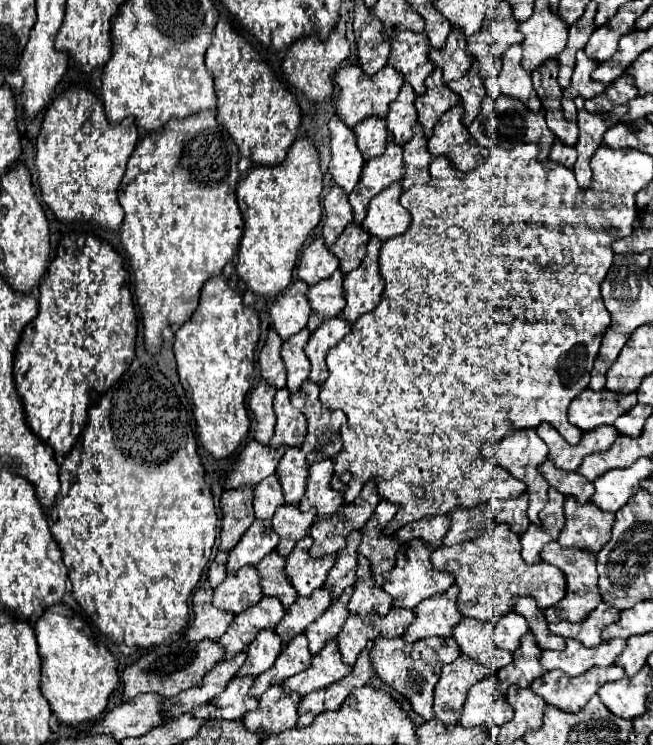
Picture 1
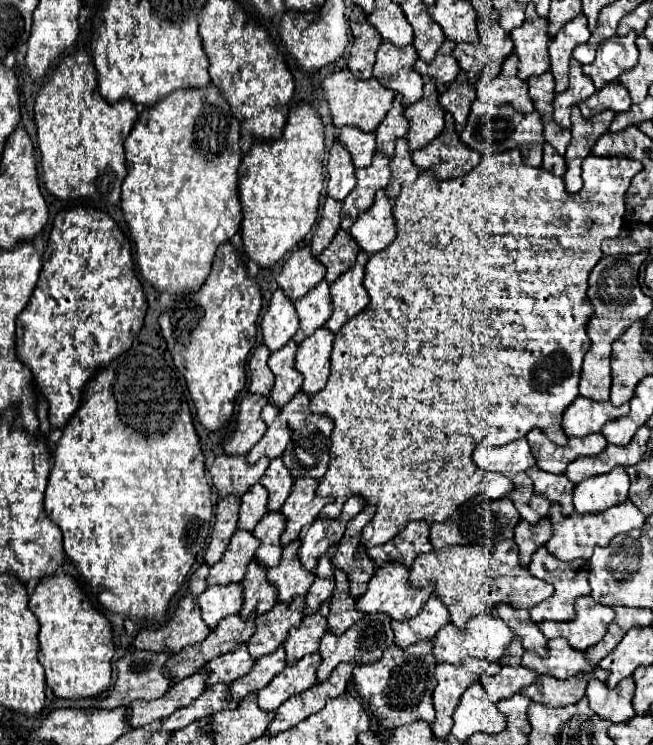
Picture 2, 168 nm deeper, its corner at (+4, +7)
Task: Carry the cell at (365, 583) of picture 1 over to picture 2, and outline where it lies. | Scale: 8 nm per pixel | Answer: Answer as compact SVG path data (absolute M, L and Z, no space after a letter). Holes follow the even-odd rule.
M342 570L334 572L334 584L332 600L330 600L330 614L328 614L328 632L340 636L346 628L350 628L356 620L360 620L364 614L354 610L354 602L348 596L348 578Z

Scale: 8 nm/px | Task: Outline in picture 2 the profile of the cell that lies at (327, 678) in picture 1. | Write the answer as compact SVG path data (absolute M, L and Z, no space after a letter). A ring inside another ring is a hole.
M308 654L294 666L284 668L274 680L256 692L258 706L264 712L274 712L284 700L296 696L316 684L316 668L320 664L318 654Z

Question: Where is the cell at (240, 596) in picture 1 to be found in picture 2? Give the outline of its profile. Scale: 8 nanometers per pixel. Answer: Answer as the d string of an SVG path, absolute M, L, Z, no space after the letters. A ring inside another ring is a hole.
M228 584L228 588L208 588L198 598L198 608L202 610L202 618L208 624L208 628L214 628L218 620L238 614L242 604L242 592L240 584Z

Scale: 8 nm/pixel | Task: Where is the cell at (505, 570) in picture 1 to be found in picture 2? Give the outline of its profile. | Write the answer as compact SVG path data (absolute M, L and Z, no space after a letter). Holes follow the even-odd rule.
M514 540L498 542L488 546L452 546L446 550L432 550L418 556L410 570L412 586L434 586L434 594L450 612L450 622L456 628L464 628L466 622L498 602L510 604L512 608L532 608L552 596L552 584L536 580L528 568L520 568Z

